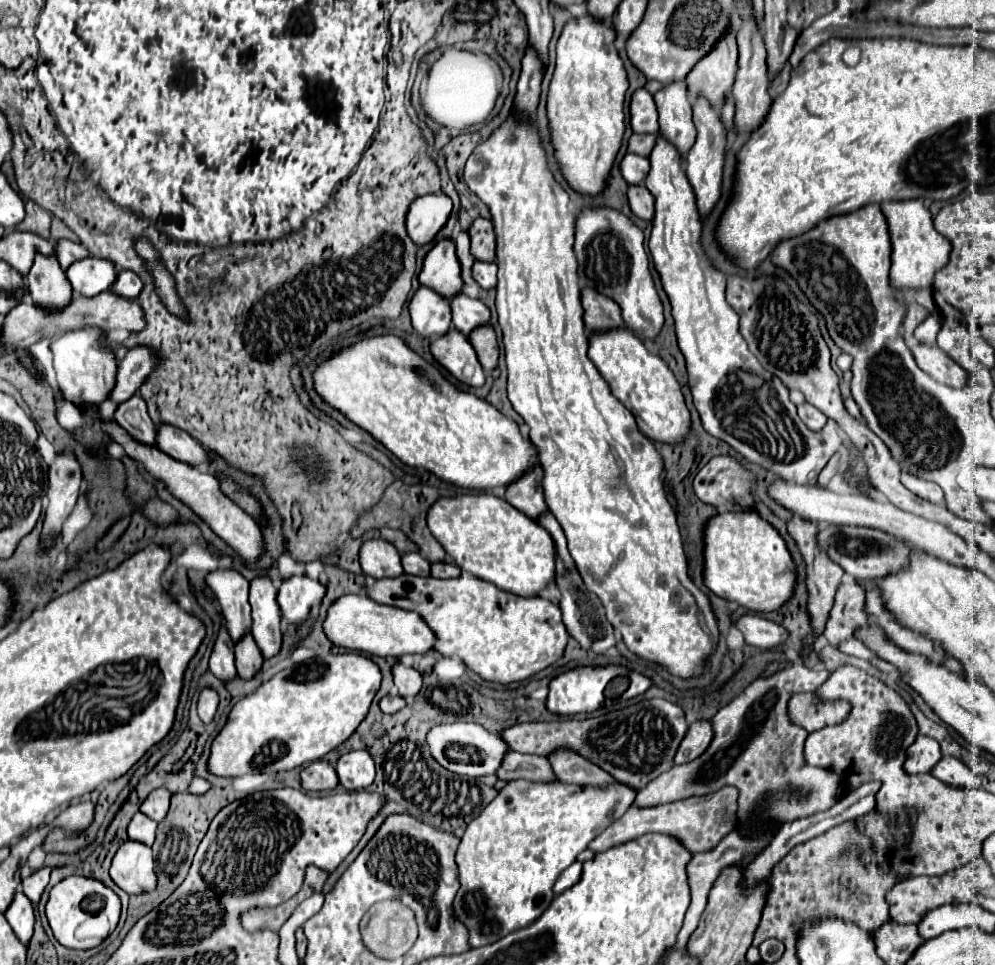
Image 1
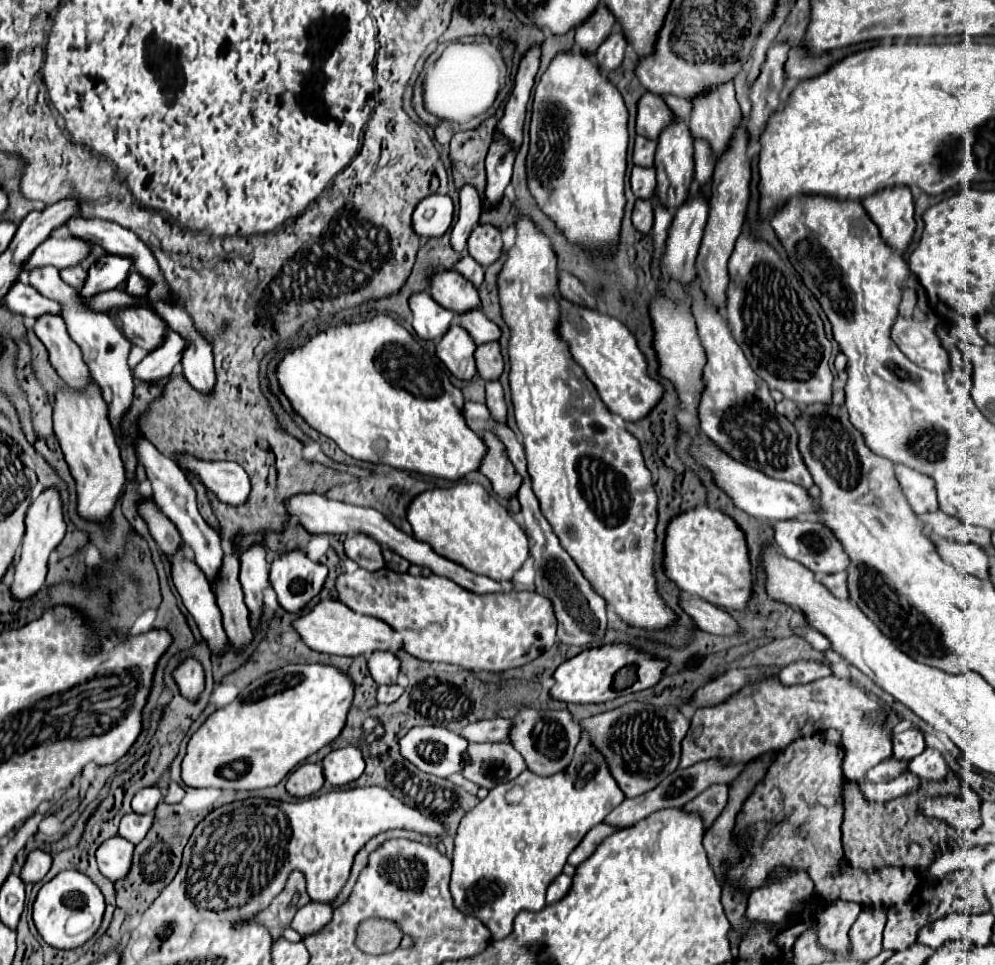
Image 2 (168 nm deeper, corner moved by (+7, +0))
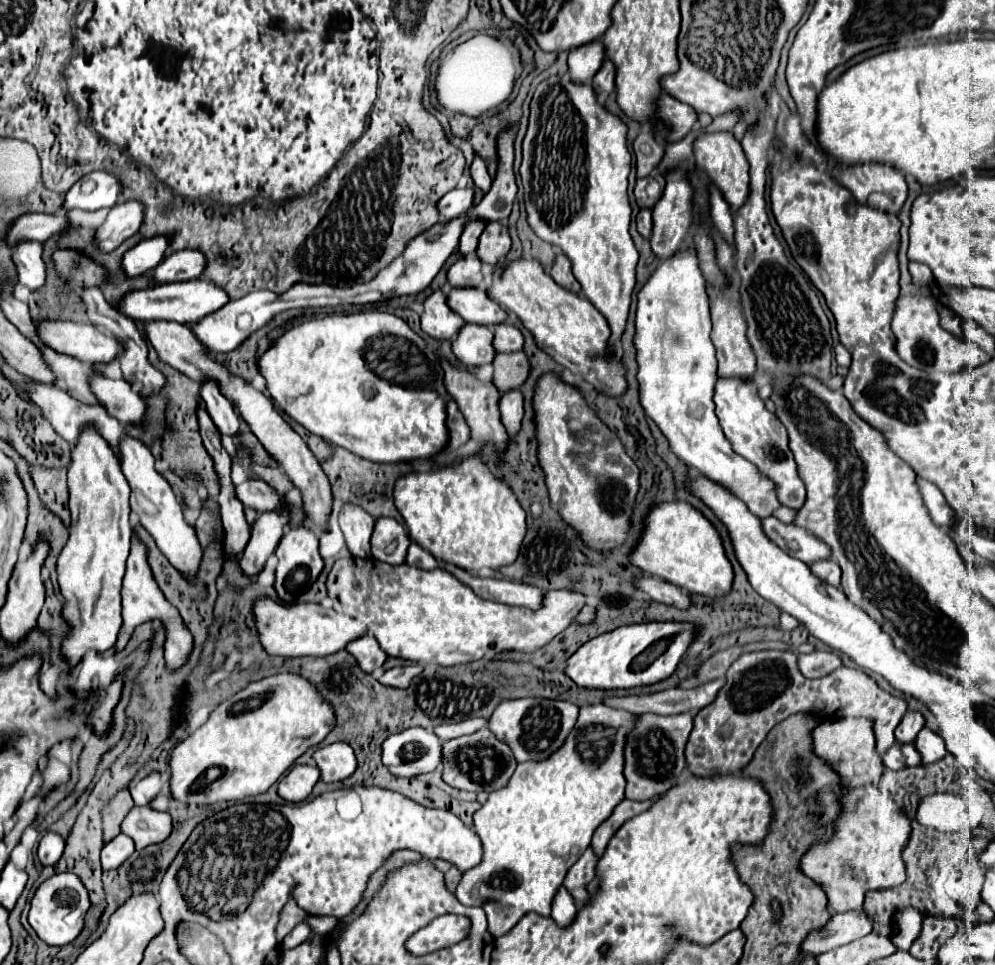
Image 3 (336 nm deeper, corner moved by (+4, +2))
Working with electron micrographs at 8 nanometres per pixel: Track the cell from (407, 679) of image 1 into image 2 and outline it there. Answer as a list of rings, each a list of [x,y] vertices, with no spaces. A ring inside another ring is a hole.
[[[373,652],[367,658],[367,668],[377,684],[395,684],[399,674],[399,660],[391,652]]]

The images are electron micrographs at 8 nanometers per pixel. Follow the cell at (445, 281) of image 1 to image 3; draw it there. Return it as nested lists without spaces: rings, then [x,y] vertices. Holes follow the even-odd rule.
[[[452,288],[446,302],[456,314],[472,324],[496,326],[506,320],[506,310],[478,288]]]

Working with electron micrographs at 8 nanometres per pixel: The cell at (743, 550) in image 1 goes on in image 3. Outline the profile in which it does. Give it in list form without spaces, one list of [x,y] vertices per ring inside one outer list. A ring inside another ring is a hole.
[[[662,502],[654,506],[646,518],[644,538],[632,552],[630,560],[644,572],[690,590],[690,594],[696,592],[708,598],[720,598],[732,588],[734,572],[718,530],[688,502]]]

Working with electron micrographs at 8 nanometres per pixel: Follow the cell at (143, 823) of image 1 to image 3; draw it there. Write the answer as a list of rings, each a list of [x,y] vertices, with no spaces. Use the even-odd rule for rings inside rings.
[[[134,806],[122,822],[122,832],[136,842],[136,848],[146,848],[168,838],[172,830],[172,820],[168,812],[158,812],[150,806]]]

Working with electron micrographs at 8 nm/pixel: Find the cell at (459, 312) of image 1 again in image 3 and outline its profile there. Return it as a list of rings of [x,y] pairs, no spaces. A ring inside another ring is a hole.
[[[506,322],[498,324],[494,328],[492,346],[496,348],[496,352],[516,352],[516,350],[522,350],[522,334],[512,324],[506,324]]]

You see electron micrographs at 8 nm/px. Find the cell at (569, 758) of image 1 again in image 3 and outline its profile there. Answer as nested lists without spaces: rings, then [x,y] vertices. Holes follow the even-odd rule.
[[[520,698],[504,700],[498,704],[494,714],[488,720],[488,728],[498,740],[508,744],[518,762],[540,762],[552,756],[558,748],[564,746],[564,740],[572,732],[578,720],[578,706],[562,700],[544,700],[544,698]]]

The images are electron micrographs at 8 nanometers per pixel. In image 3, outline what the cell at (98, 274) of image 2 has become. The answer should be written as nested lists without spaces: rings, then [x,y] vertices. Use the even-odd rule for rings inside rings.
[[[164,236],[142,240],[124,254],[120,268],[130,278],[146,274],[148,270],[152,270],[160,264],[166,250],[168,250],[168,238],[164,238]]]

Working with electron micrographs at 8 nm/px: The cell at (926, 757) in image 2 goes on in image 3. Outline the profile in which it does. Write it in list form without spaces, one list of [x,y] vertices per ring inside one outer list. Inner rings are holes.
[[[922,728],[922,732],[918,734],[914,744],[916,744],[916,750],[920,752],[922,764],[934,764],[946,756],[944,740],[928,728]]]

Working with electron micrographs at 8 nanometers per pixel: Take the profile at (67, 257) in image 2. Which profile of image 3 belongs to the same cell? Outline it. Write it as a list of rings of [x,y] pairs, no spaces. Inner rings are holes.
[[[118,202],[106,222],[96,230],[92,242],[100,252],[112,252],[126,238],[134,236],[140,228],[142,220],[142,204],[140,202]]]

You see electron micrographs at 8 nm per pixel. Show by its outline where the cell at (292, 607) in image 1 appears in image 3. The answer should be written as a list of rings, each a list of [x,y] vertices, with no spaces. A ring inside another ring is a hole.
[[[294,526],[292,530],[288,530],[282,536],[282,540],[276,548],[276,558],[278,558],[276,592],[282,602],[294,602],[294,600],[298,600],[300,594],[308,592],[324,568],[324,562],[318,554],[318,538],[312,530],[308,530],[304,526]]]

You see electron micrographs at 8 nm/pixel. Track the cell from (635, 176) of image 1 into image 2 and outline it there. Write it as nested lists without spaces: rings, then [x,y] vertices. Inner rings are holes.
[[[635,166],[633,174],[631,174],[631,188],[633,188],[635,198],[639,198],[639,200],[653,200],[655,170],[653,168]]]

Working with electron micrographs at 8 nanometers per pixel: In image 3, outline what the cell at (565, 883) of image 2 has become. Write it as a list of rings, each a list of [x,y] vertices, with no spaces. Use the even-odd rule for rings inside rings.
[[[560,888],[552,900],[552,918],[560,924],[560,926],[568,926],[572,922],[572,916],[576,916],[576,900],[572,900],[572,894],[568,892],[568,888]]]

